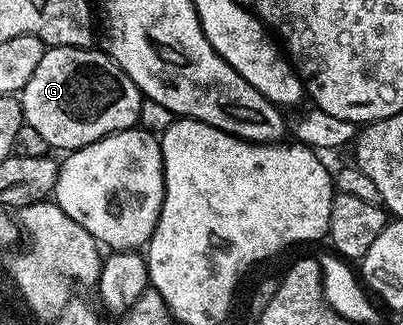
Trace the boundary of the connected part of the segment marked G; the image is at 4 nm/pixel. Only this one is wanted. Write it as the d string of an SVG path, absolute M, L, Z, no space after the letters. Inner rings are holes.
M97 47L46 48L40 66L22 87L20 103L25 124L32 126L51 149L83 148L100 138L110 136L139 123L142 91L122 73L121 66Z

